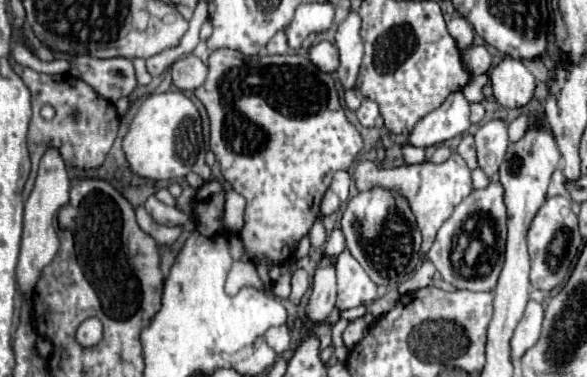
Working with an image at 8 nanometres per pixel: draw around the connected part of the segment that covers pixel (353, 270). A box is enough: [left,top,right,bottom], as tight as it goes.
[329,251,377,325]

